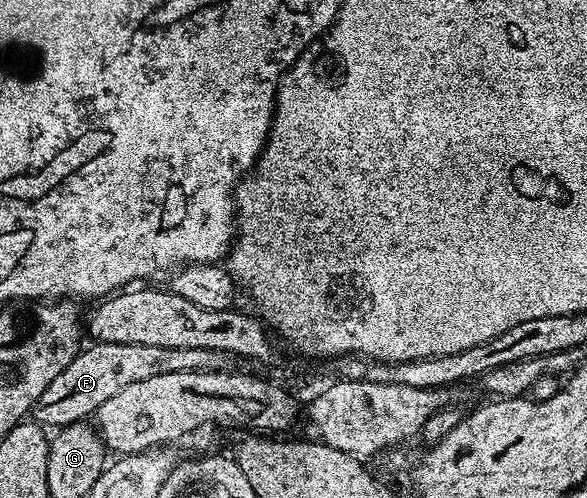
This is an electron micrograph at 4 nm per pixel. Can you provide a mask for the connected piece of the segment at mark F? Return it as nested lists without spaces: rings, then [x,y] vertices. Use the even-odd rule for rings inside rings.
[[[94,342],[81,349],[79,354],[45,388],[34,405],[32,416],[39,425],[61,428],[91,417],[100,404],[120,389],[139,380],[167,372],[216,371],[227,367],[228,358],[214,349],[161,348],[150,344],[108,344]]]

